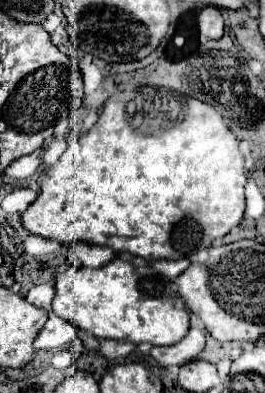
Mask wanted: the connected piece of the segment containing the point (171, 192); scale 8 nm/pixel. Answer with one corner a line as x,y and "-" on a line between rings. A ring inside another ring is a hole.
142,87
142,89
134,89
134,91
122,91
118,95
112,95
106,101
100,119
88,133
78,137
78,143
80,143
80,149
74,151
72,147
68,147
68,151
64,151
60,155
60,159
50,167
48,177
42,181
38,199
22,213
22,225
28,233
40,235
44,239
52,239
58,243
68,243
68,245
84,241
90,245
110,247
114,253
130,253
130,255
142,257
146,261
156,261
156,259
190,257
198,249
210,247
214,239
224,237
232,227
240,225
240,221
242,221
244,185
246,185
248,173
244,171
244,157
238,149
238,139
232,135
232,131
228,131
228,125
224,123
222,115
214,107
208,107
206,103
200,103
198,99
188,99
184,95
176,95
162,87

